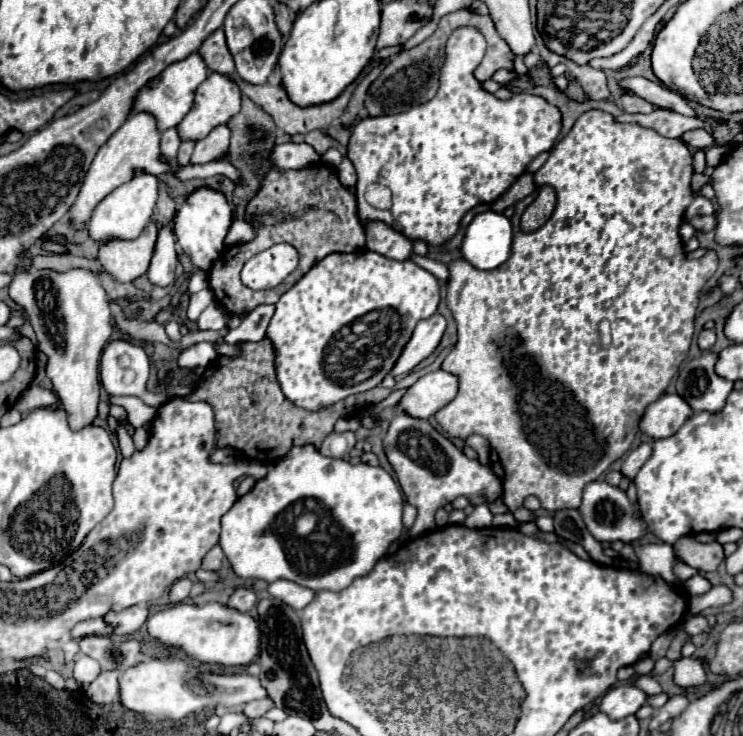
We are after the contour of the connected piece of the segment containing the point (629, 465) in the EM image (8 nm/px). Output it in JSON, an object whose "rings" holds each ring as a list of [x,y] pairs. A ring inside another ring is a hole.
{"rings":[[[640,444],[636,450],[632,450],[630,454],[628,454],[628,458],[624,460],[624,464],[622,464],[622,476],[626,476],[626,478],[634,478],[636,474],[638,474],[638,470],[642,468],[642,464],[648,460],[648,456],[650,456],[650,444]]]}

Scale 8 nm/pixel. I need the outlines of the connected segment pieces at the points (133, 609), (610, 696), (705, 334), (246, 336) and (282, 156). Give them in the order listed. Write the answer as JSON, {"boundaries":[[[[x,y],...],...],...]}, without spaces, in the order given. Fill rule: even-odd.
{"boundaries":[[[[130,606],[122,612],[110,612],[104,620],[116,626],[116,634],[132,634],[136,632],[148,618],[148,608],[146,606]]],[[[624,684],[624,686],[608,690],[598,708],[610,720],[622,720],[630,714],[636,714],[642,704],[646,704],[646,694],[636,686]]],[[[702,330],[702,332],[700,332],[700,336],[698,336],[698,346],[700,346],[702,350],[710,350],[710,348],[714,346],[714,342],[716,342],[716,332],[714,332],[714,330]]],[[[260,304],[260,306],[256,306],[244,318],[244,322],[238,328],[229,330],[224,336],[224,341],[234,344],[237,342],[258,342],[258,340],[262,340],[266,336],[266,326],[268,326],[272,314],[274,314],[274,304]]],[[[278,144],[270,152],[270,160],[280,170],[304,170],[306,166],[314,166],[320,162],[320,154],[310,144]]]]}

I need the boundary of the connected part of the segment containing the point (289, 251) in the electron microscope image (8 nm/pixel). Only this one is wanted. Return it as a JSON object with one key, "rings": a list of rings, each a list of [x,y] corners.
{"rings":[[[272,246],[252,256],[242,268],[242,282],[252,290],[278,286],[298,266],[298,252],[292,246]]]}

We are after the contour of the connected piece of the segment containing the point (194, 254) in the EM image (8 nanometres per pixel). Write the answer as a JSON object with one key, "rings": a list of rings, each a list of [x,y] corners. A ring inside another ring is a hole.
{"rings":[[[200,188],[192,196],[188,196],[174,216],[174,232],[180,248],[190,256],[192,264],[204,272],[208,272],[216,258],[222,254],[224,238],[228,234],[230,224],[232,224],[230,202],[224,198],[224,194],[210,188]]]}

